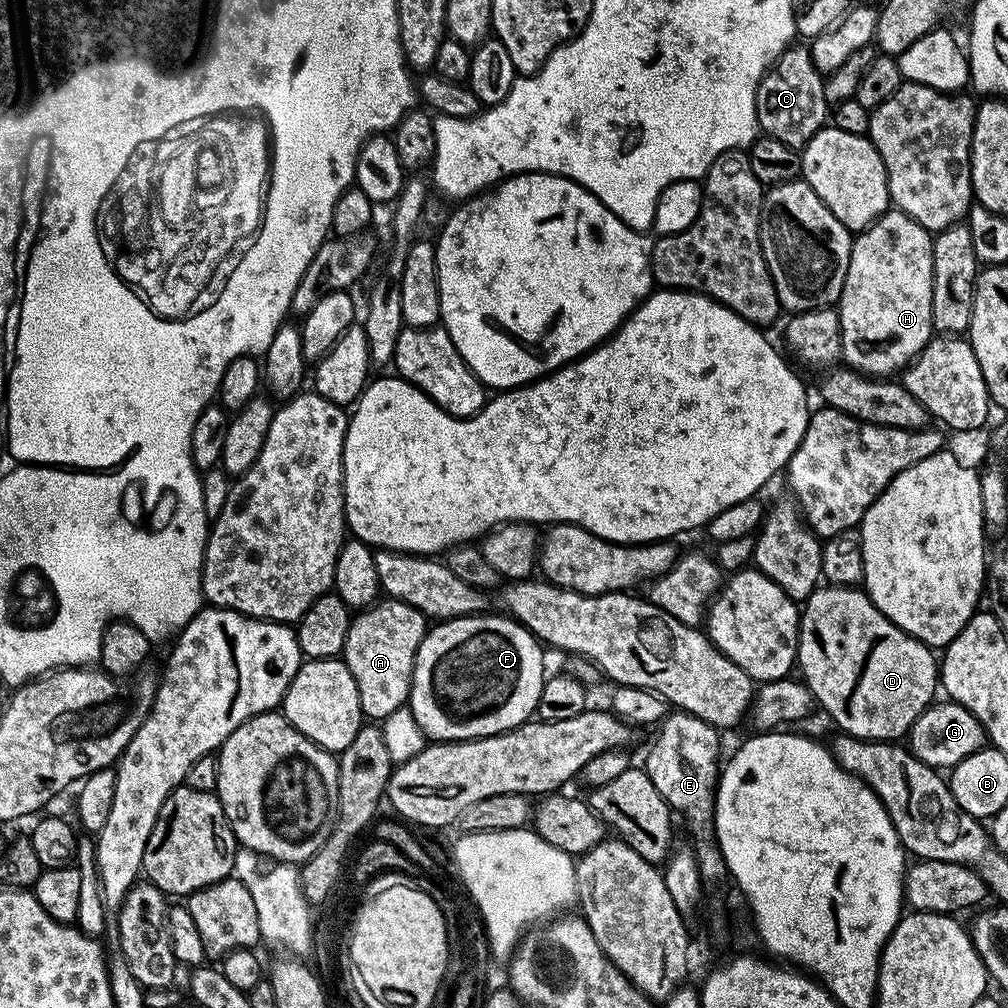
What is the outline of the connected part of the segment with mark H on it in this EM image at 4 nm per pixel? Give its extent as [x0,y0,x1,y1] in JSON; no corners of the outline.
[838,212,933,378]

